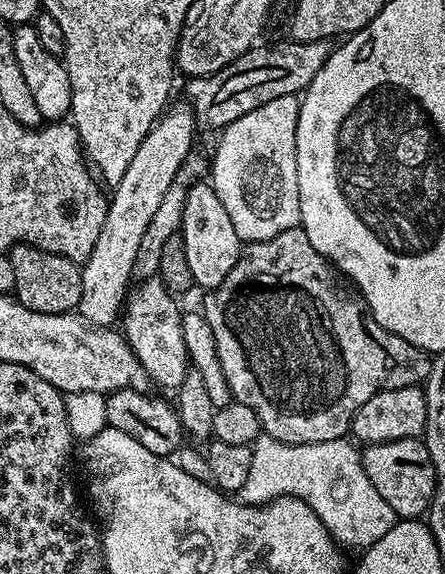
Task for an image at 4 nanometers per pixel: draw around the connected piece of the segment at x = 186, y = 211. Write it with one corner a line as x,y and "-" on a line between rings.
198,181
190,187
183,201
179,234
191,277
198,288
212,289
219,286
223,277
235,269
235,261
243,250
243,240
239,233
235,233
235,225
231,225
231,217
227,209
223,209
223,201
219,201
208,182

